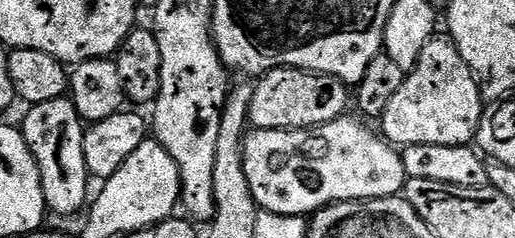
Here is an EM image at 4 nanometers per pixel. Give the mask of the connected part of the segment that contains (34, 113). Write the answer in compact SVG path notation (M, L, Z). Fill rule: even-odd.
M67 96L59 97L46 103L38 103L27 110L29 113L24 117L22 132L34 159L38 163L38 171L42 179L42 195L45 206L52 213L58 215L74 215L81 212L89 204L88 181L90 174L86 167L86 151L84 150L85 122L81 121L80 113L76 109L75 103Z

